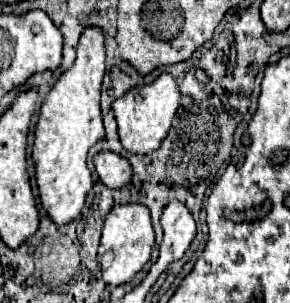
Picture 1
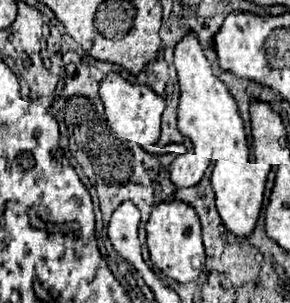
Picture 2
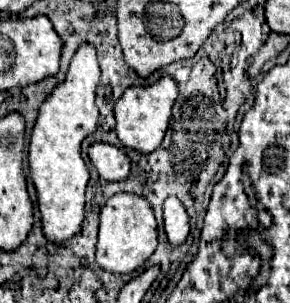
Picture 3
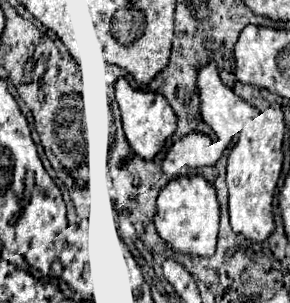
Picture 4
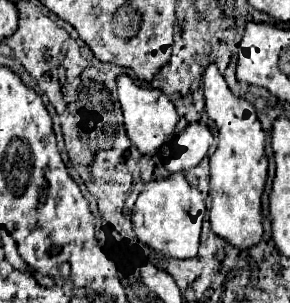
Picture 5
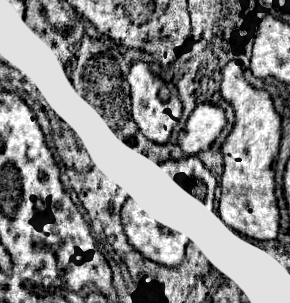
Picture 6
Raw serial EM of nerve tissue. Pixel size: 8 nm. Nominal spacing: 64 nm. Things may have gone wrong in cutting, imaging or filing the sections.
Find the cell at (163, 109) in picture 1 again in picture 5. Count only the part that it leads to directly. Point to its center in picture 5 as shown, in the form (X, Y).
(149, 116)

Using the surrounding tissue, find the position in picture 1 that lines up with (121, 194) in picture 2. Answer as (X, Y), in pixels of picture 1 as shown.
(179, 192)

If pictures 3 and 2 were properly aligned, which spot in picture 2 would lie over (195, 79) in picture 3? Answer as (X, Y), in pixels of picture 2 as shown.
(83, 77)

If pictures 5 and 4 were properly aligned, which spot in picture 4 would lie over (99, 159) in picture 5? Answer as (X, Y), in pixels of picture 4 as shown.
(82, 165)

